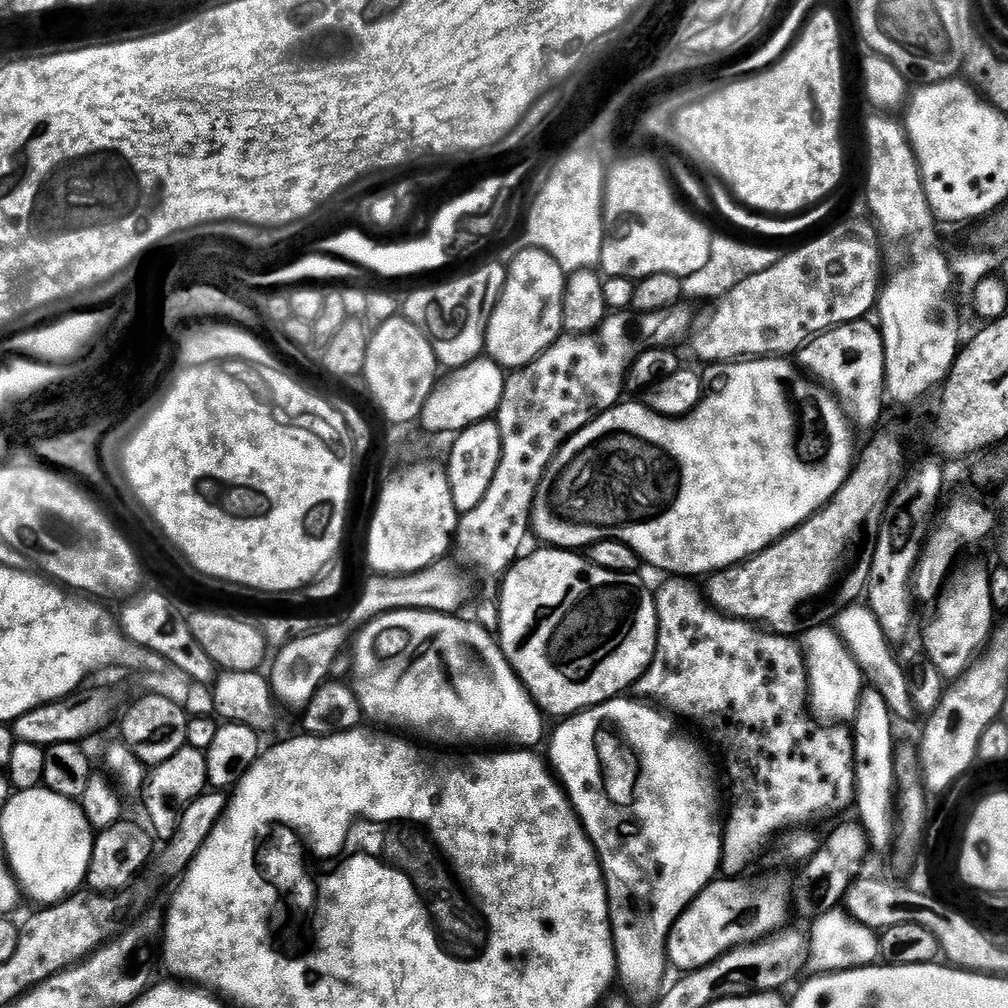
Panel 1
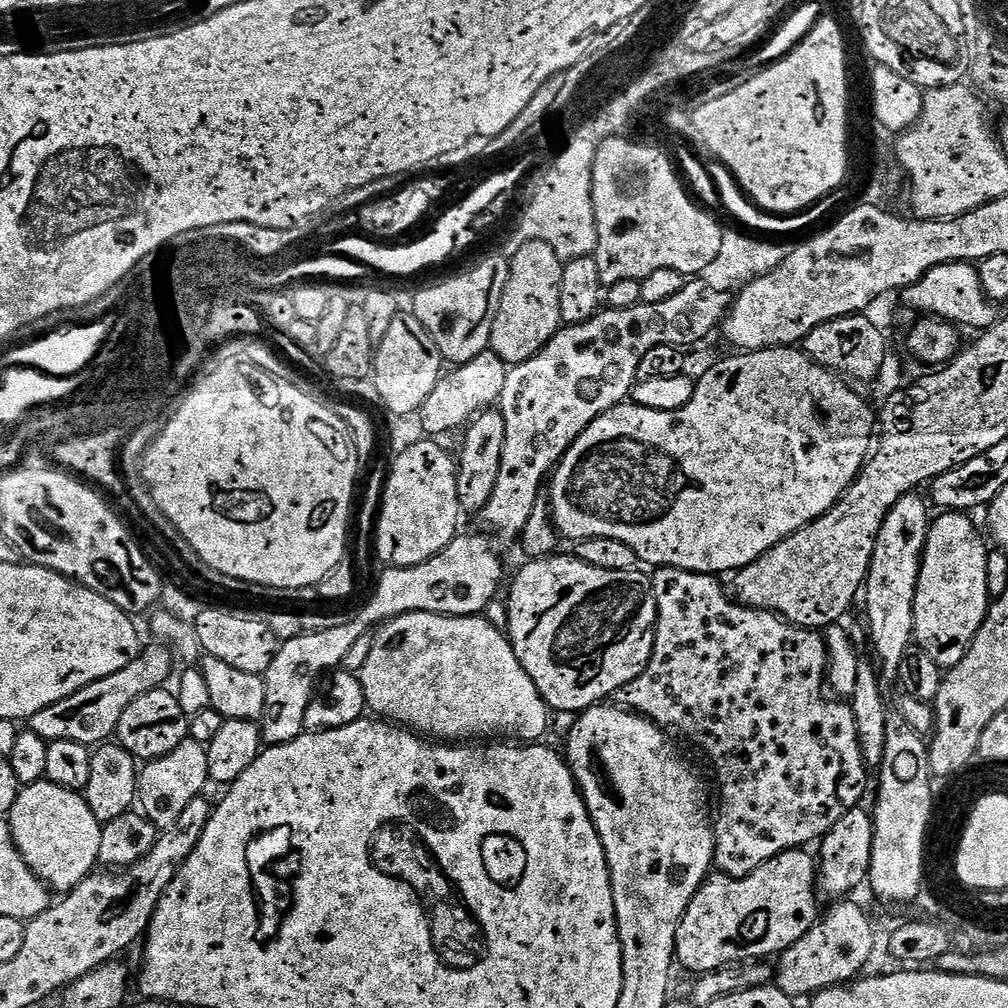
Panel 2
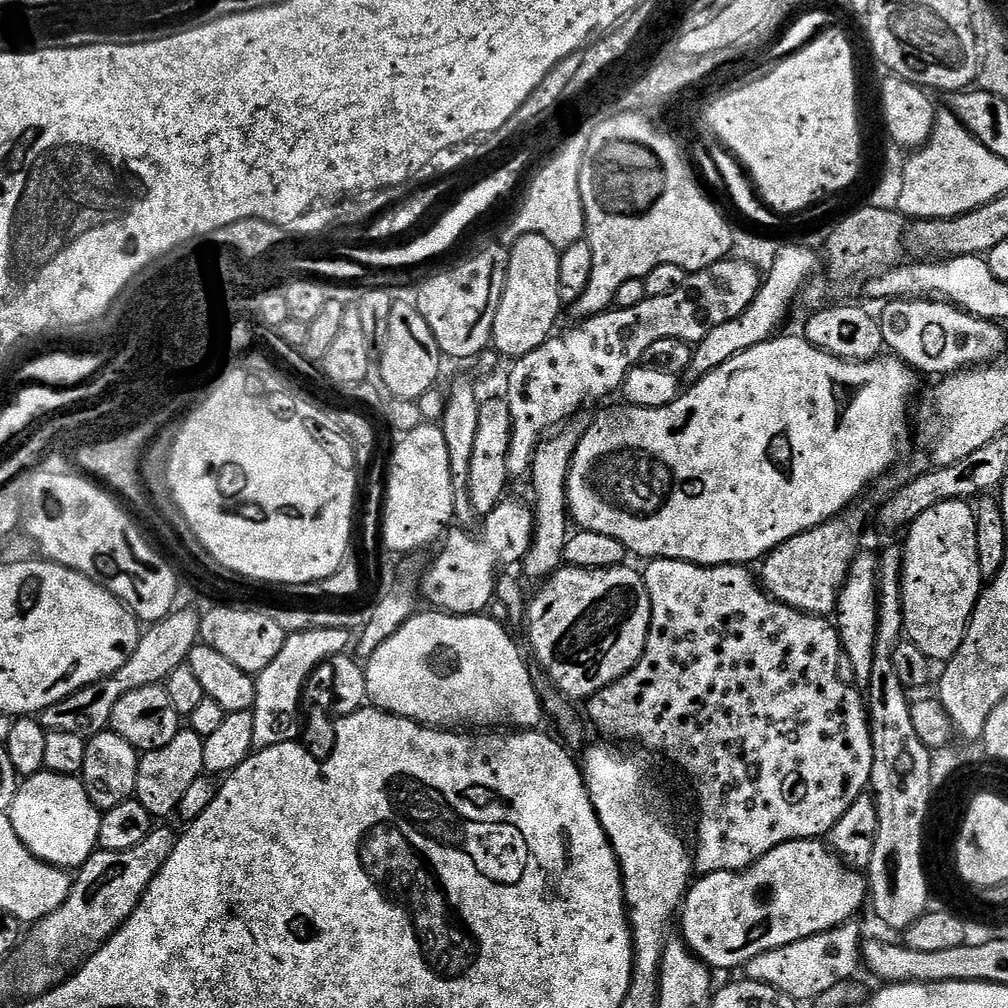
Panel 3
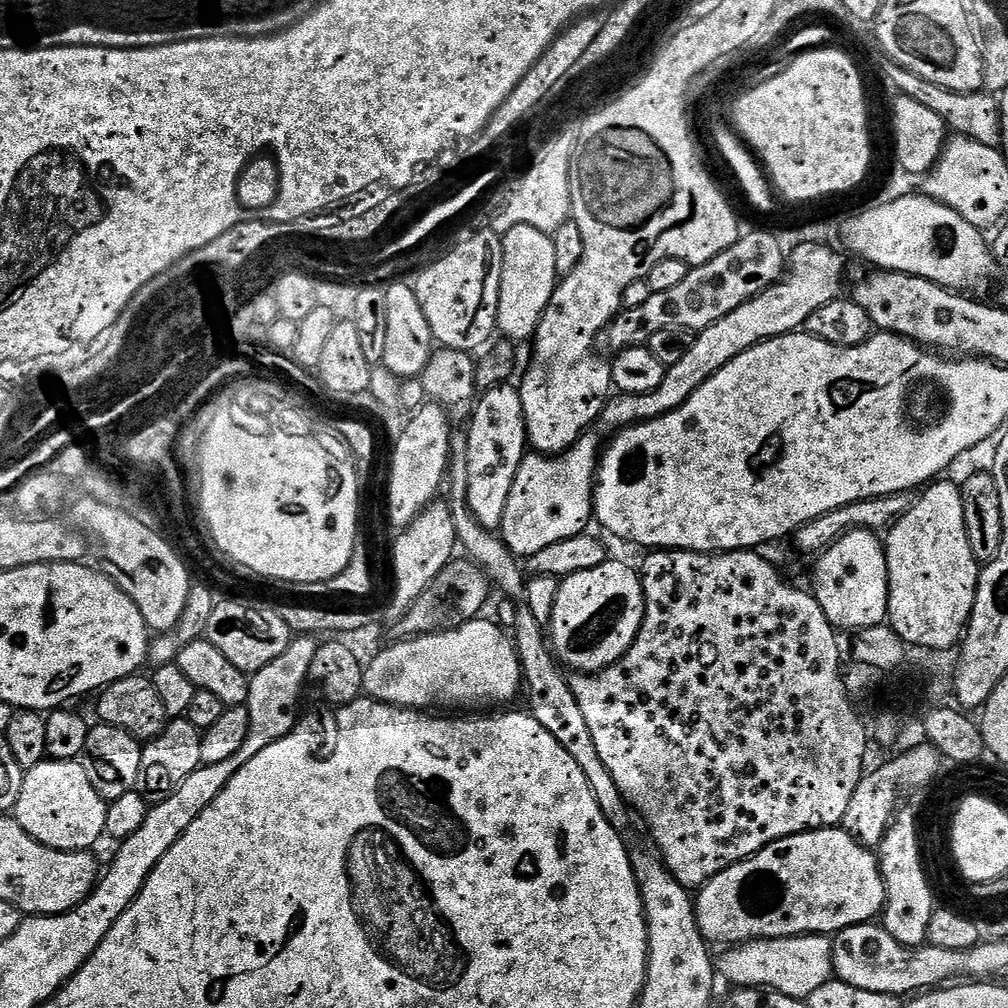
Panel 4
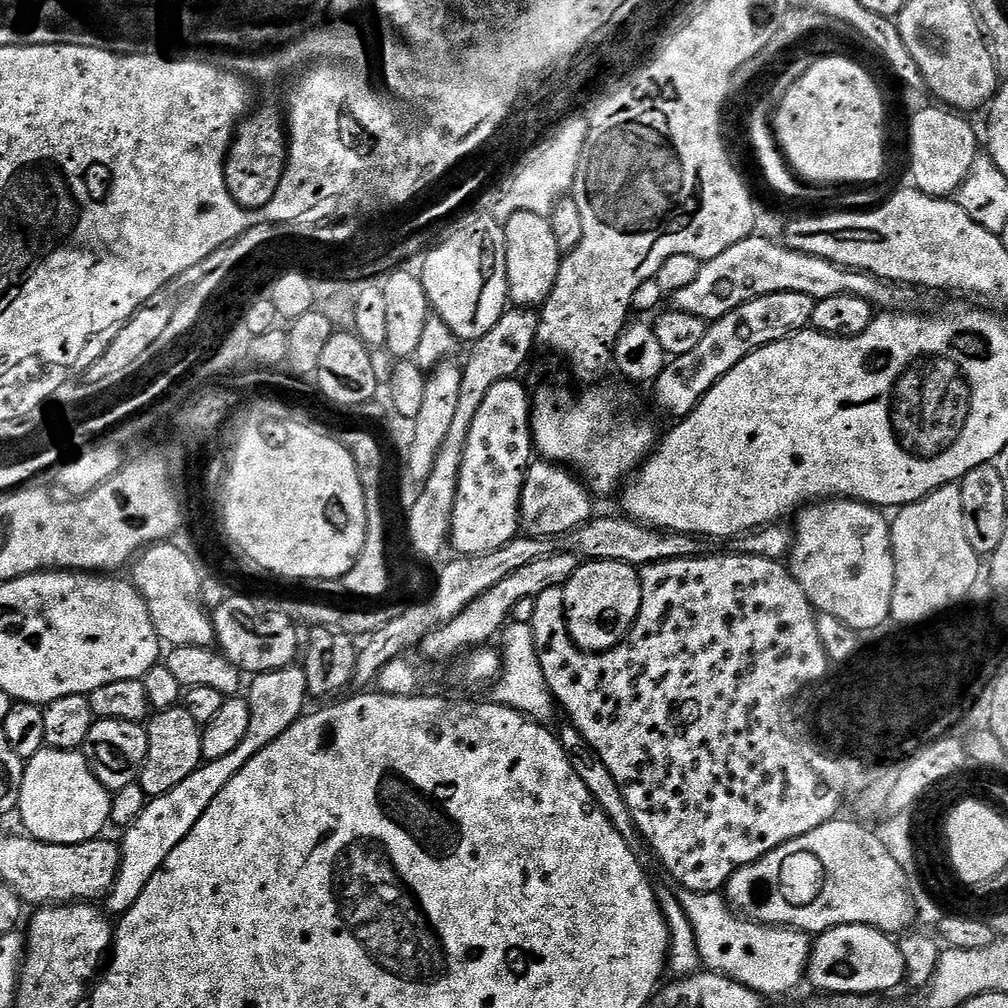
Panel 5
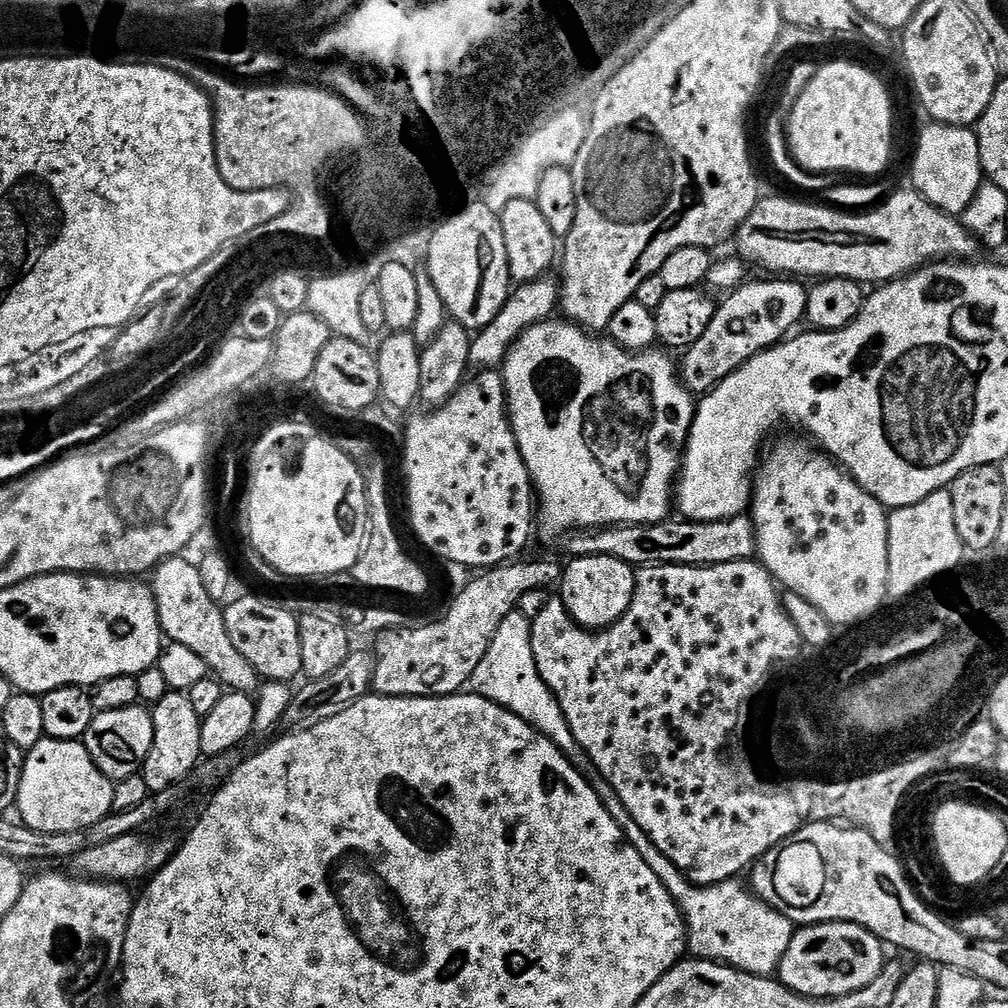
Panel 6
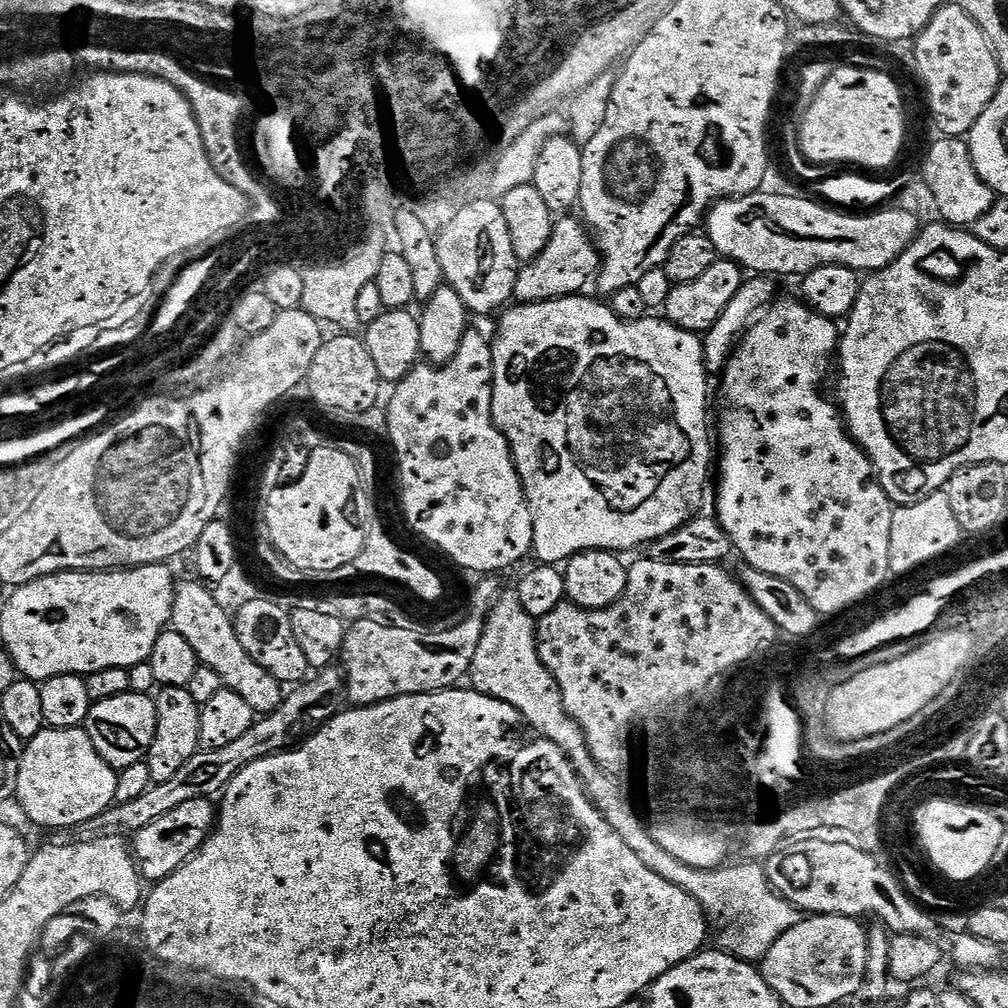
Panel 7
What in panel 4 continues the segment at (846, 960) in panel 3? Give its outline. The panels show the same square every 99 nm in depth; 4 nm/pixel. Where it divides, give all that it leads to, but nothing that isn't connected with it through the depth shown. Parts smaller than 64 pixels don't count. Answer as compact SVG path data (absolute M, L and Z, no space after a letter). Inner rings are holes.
M824 934L783 936L773 940L750 940L721 951L718 972L736 988L766 988L807 1001L808 996L833 979L832 940Z

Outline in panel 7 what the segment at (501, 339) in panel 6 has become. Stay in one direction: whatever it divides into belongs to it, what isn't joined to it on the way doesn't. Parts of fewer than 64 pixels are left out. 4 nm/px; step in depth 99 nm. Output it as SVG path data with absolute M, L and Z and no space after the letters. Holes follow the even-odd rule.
M560 218L553 223L550 242L538 258L527 261L517 271L513 297L521 304L538 304L556 300L559 296L574 296L585 291L584 288L600 271L600 253L590 239L585 225L579 219Z

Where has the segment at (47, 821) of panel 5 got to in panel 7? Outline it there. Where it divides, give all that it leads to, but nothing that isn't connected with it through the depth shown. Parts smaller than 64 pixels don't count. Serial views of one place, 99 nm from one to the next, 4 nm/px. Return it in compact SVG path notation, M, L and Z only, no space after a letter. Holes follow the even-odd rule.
M83 726L78 728L44 727L33 738L23 745L18 770L18 786L15 799L20 800L20 808L40 828L55 830L57 828L73 828L82 822L90 822L90 818L98 818L106 809L116 803L117 769L110 767L94 750L94 742L90 742L90 734Z

